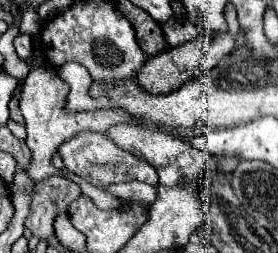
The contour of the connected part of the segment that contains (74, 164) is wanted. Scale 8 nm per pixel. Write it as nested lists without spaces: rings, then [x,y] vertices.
[[[79,132],[79,136],[73,136],[71,140],[59,146],[59,154],[69,172],[85,178],[93,186],[103,186],[111,182],[131,182],[131,180],[147,182],[153,186],[157,184],[157,172],[155,168],[151,168],[151,164],[137,160],[137,156],[131,156],[131,152],[119,148],[101,132]]]

